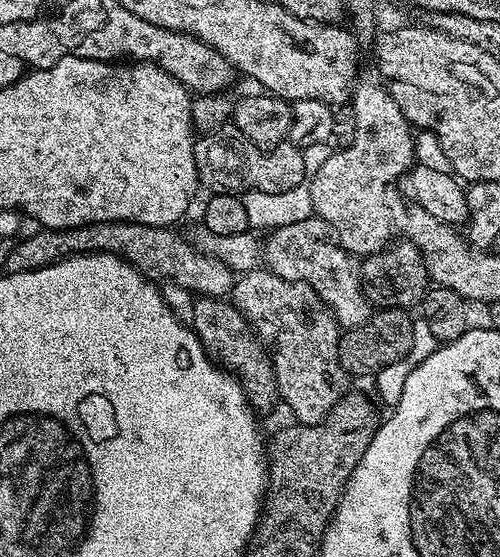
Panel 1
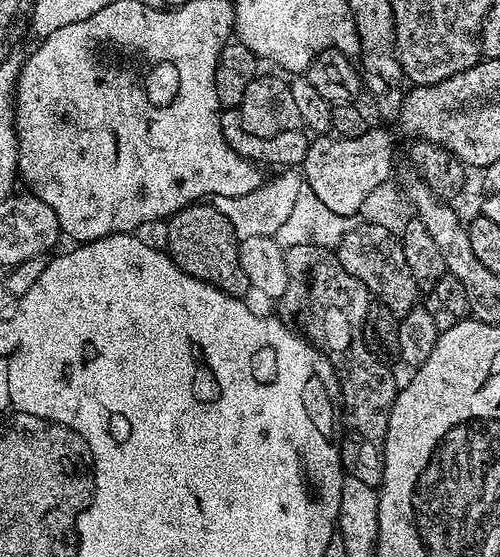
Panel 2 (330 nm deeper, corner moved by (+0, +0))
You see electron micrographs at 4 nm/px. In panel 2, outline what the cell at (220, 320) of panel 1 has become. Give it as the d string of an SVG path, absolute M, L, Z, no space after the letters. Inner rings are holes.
M197 202L178 210L167 221L169 240L167 251L176 265L186 274L222 290L228 296L247 297L250 289L248 279L238 262L240 240L234 226L216 209L215 203Z

